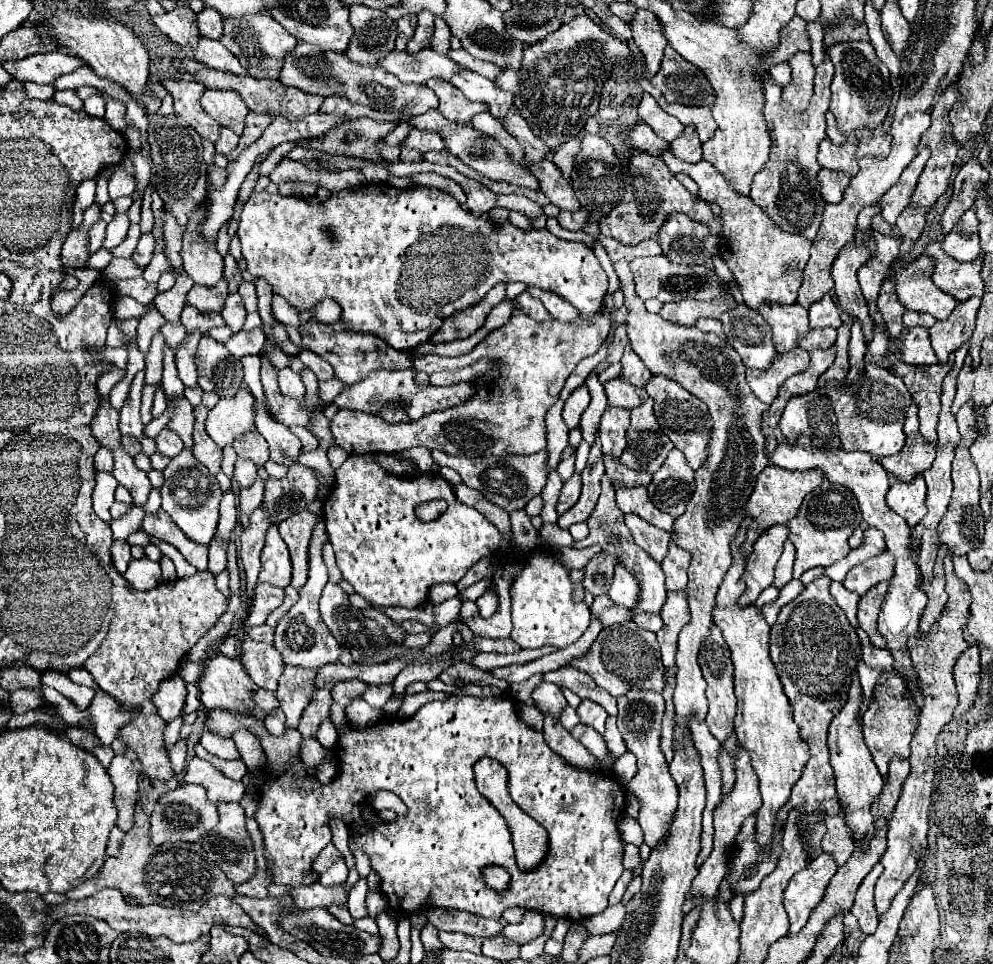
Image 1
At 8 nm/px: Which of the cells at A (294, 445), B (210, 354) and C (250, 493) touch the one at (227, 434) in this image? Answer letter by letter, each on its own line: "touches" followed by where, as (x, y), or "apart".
A: touches (253, 414)
B: touches (234, 395)
C: apart

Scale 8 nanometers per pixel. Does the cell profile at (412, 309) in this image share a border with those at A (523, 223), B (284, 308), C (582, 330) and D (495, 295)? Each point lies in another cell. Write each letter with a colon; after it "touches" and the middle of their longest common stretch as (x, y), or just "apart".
A: touches (519, 228)
B: touches (288, 301)
C: touches (593, 316)
D: touches (468, 307)

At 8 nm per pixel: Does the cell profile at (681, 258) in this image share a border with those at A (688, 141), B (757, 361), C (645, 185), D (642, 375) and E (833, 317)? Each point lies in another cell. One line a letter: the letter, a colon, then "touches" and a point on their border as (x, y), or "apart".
A: apart
B: apart
C: touches (692, 220)
D: apart
E: apart

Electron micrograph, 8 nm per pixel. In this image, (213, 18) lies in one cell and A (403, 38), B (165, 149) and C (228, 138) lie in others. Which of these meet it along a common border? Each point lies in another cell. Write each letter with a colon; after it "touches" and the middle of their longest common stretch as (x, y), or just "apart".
A: apart
B: apart
C: apart

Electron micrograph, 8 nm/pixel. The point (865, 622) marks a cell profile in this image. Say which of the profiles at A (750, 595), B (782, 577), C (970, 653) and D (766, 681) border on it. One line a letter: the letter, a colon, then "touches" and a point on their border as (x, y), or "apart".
A: apart
B: apart
C: apart
D: apart

